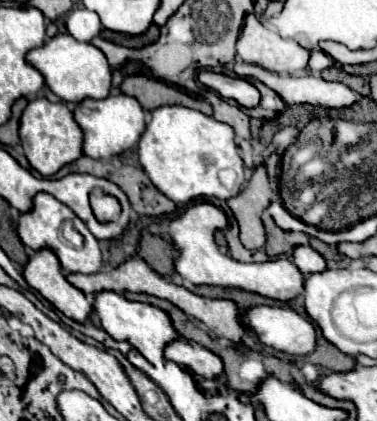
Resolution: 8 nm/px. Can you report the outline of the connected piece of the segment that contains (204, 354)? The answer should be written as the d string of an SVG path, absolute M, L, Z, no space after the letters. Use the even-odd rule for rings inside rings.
M176 339L164 347L164 357L204 379L214 379L222 373L222 361L202 345L186 339Z

